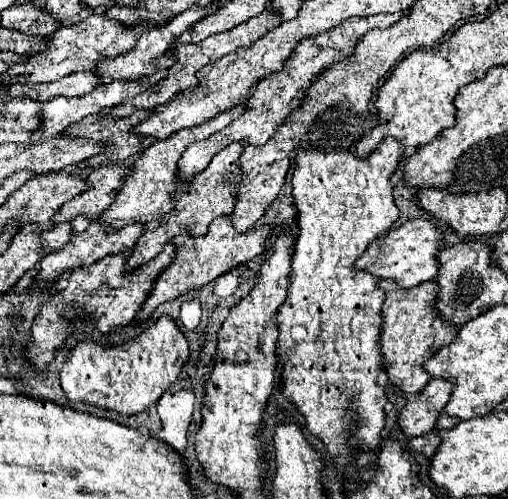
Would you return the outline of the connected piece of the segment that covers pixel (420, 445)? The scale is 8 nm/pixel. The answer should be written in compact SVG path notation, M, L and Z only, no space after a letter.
M430 431L428 435L424 437L414 437L408 441L408 449L410 451L418 451L422 453L424 457L432 457L432 453L436 451L436 445L438 445L438 431Z

